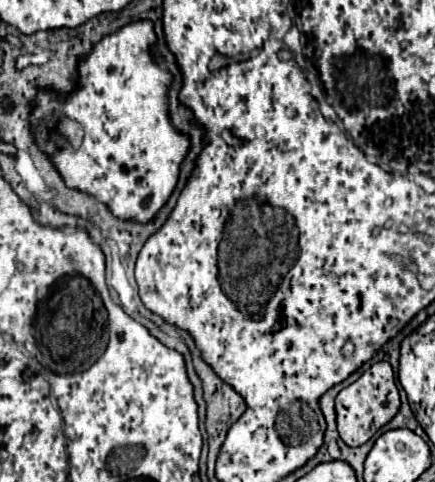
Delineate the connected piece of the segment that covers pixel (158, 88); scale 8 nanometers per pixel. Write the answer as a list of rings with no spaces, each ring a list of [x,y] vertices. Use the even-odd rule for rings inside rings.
[[[141,19],[127,23],[119,31],[105,35],[91,47],[91,53],[77,63],[77,91],[65,97],[59,97],[51,89],[39,89],[31,105],[35,113],[29,113],[29,119],[41,119],[43,109],[53,109],[53,105],[63,105],[67,109],[67,117],[77,121],[85,135],[81,147],[73,151],[69,145],[51,145],[45,147],[45,153],[53,161],[55,169],[65,179],[69,189],[77,189],[81,193],[93,195],[99,199],[117,219],[125,221],[141,221],[149,223],[159,213],[159,209],[167,203],[173,189],[177,187],[179,169],[189,153],[189,137],[171,123],[169,117],[169,89],[173,83],[173,75],[167,67],[159,65],[153,55],[153,45],[157,43],[157,35],[153,29],[153,21]]]

